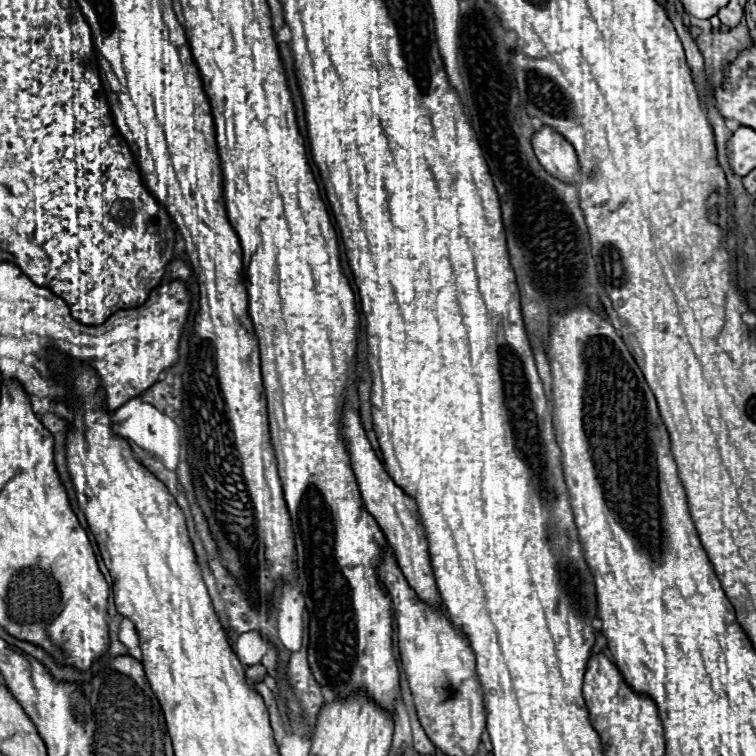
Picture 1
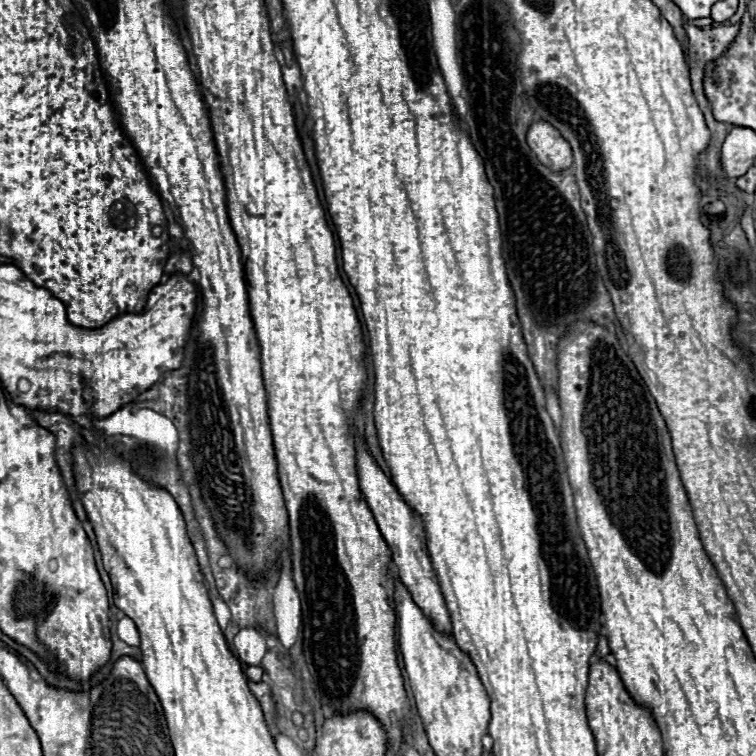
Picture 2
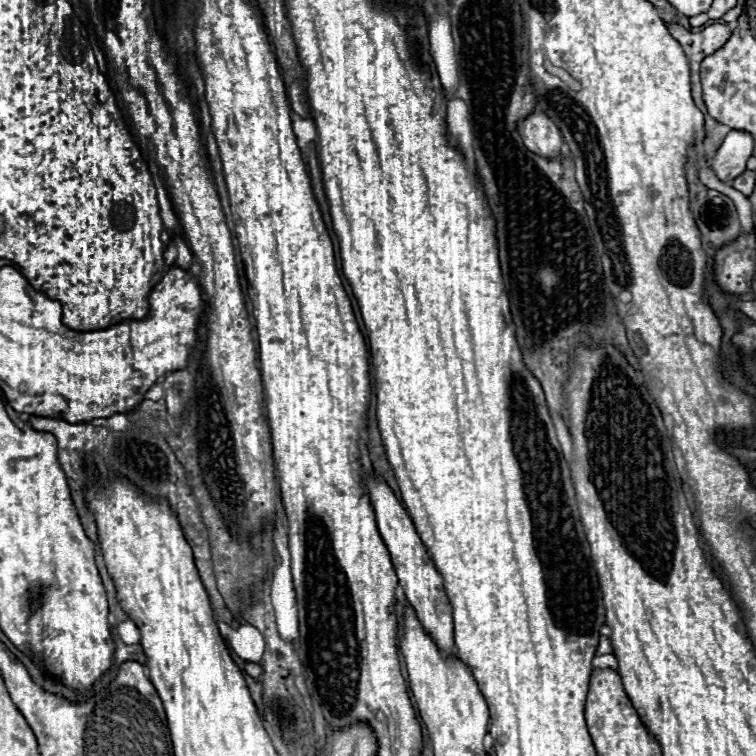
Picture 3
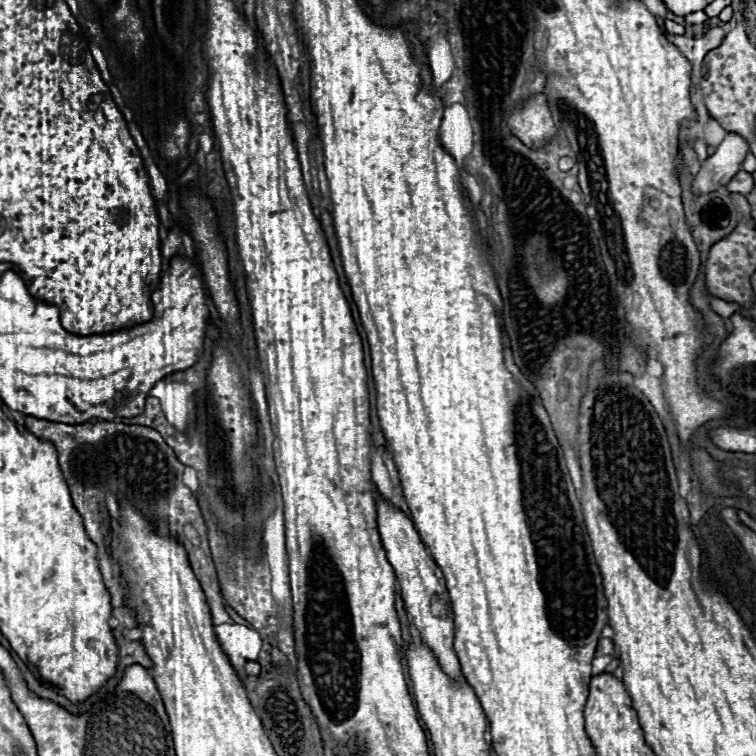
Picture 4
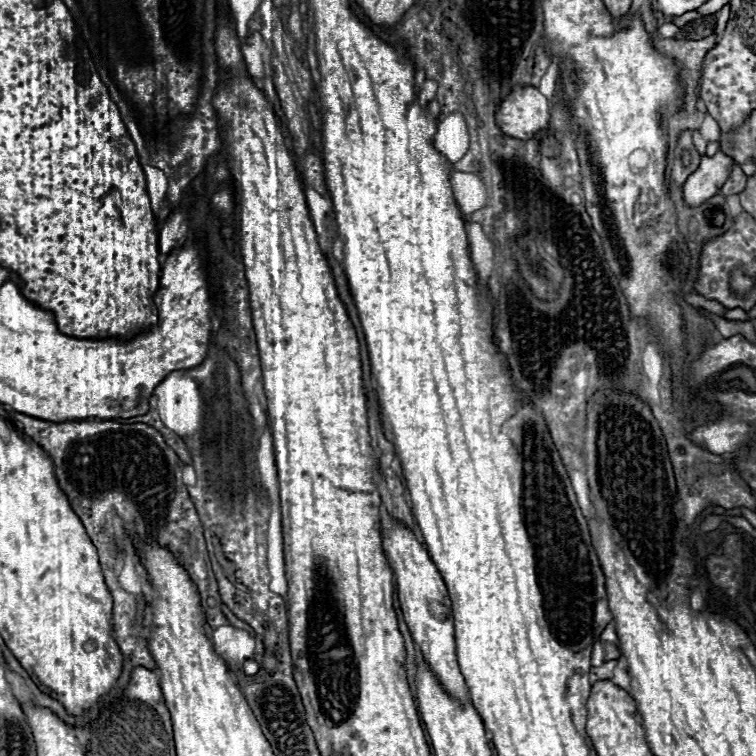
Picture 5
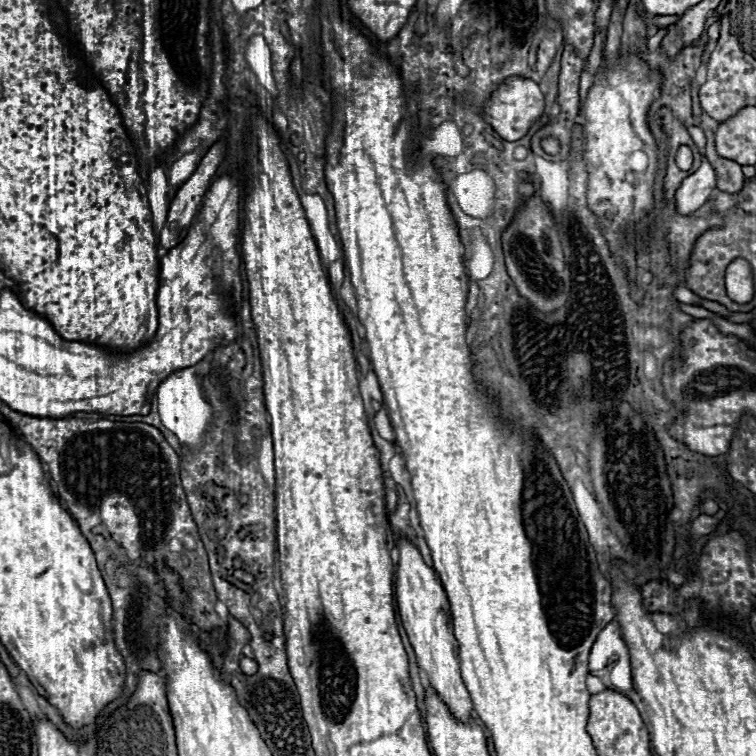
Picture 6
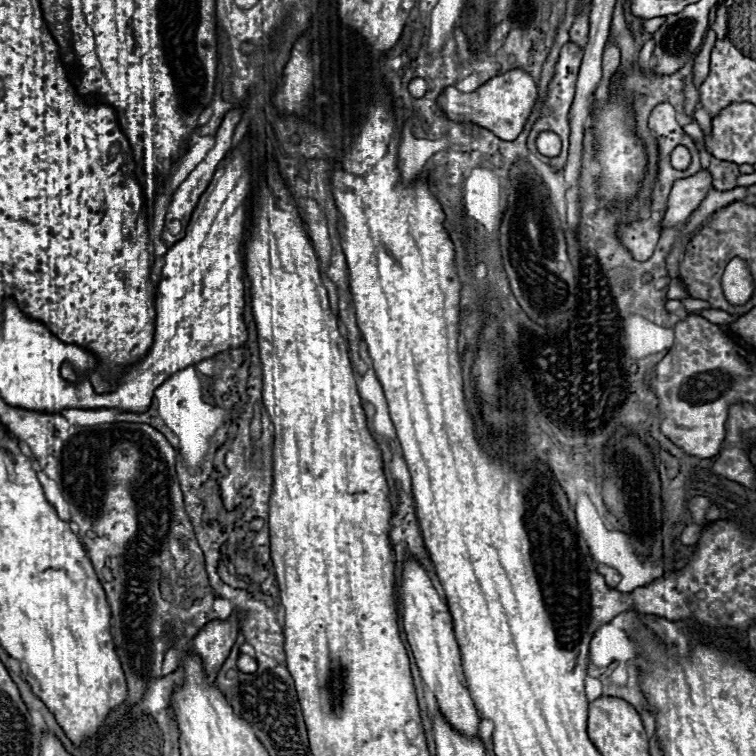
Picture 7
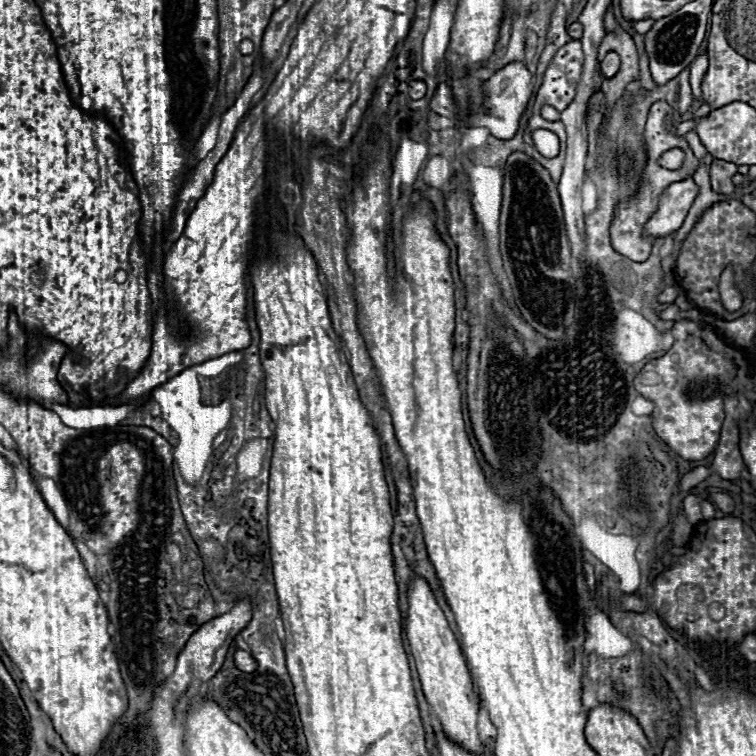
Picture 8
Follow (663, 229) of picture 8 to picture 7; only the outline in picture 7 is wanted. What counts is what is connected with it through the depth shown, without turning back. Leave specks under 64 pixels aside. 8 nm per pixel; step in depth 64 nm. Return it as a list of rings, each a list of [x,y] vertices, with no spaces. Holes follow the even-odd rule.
[[[702,168],[690,178],[676,180],[668,198],[668,208],[662,220],[662,226],[676,226],[688,220],[688,216],[700,206],[712,188],[712,174]]]

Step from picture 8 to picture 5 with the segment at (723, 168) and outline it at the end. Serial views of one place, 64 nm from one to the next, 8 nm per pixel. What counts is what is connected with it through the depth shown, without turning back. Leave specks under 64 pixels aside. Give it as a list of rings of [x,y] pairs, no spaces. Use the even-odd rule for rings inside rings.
[[[734,166],[732,168],[732,174],[728,176],[726,184],[720,188],[722,194],[730,196],[730,194],[740,194],[744,188],[746,188],[746,182],[748,182],[748,176],[742,172],[740,166]]]

